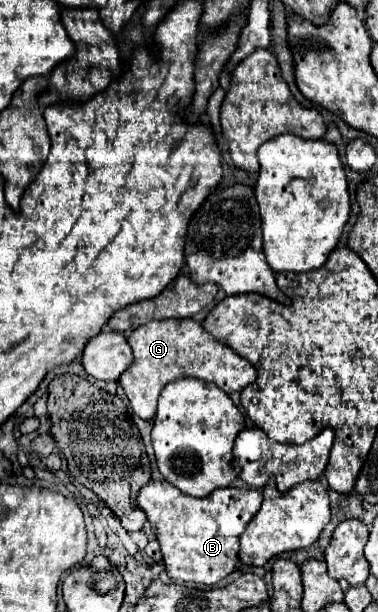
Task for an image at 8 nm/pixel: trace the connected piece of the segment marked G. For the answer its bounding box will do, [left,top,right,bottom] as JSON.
[118,318,258,420]

